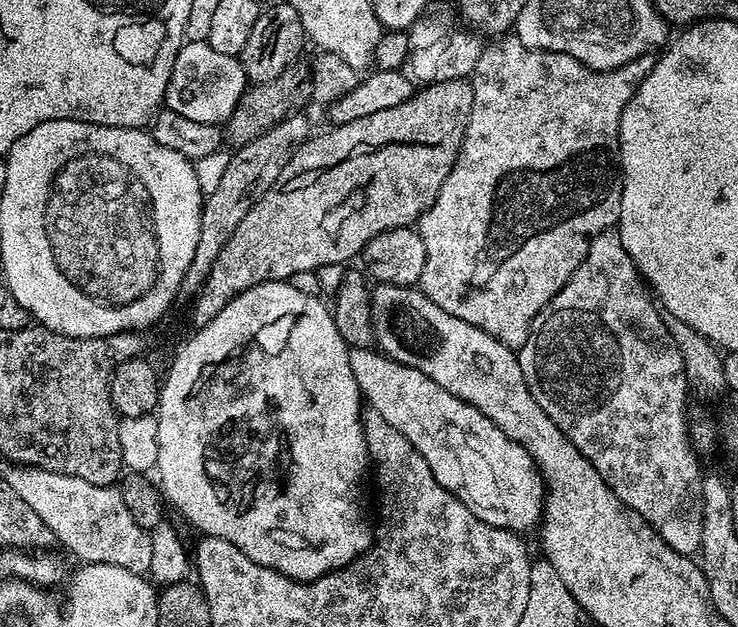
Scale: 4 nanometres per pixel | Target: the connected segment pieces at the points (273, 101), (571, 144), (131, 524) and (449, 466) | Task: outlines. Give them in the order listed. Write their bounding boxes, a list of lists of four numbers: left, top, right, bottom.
[[222,62,312,146],[418,34,656,350],[2,466,150,573],[348,347,546,534]]

